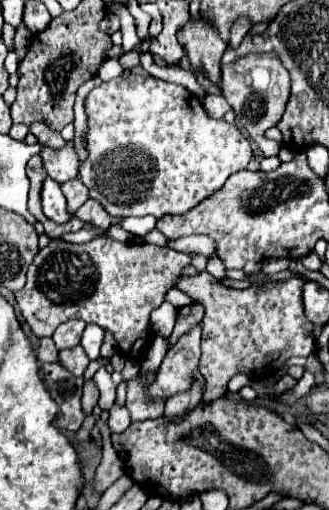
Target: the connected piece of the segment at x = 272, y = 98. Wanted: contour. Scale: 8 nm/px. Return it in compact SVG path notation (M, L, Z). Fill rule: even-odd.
M248 54L240 58L236 64L222 64L222 80L220 80L222 96L228 100L230 108L236 114L236 122L246 128L250 138L264 146L264 132L278 124L282 118L288 98L290 98L290 76L286 68L280 64L278 56L268 54Z

